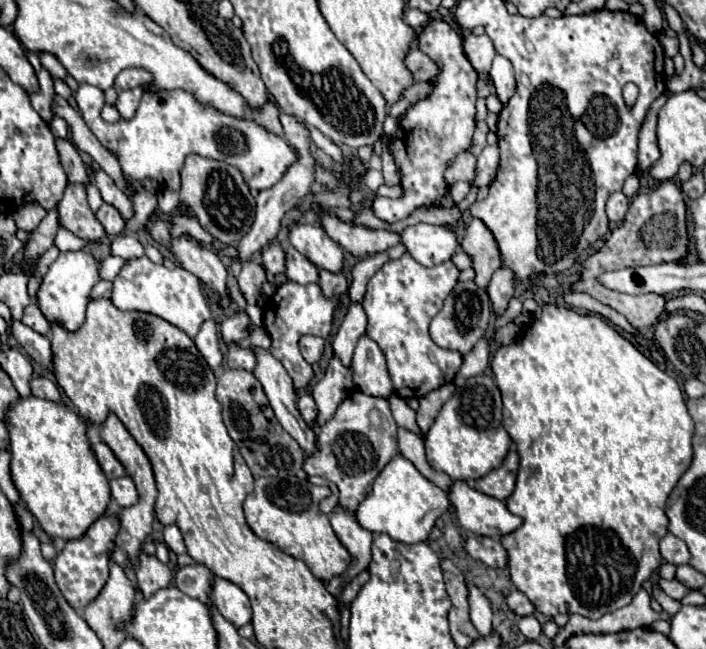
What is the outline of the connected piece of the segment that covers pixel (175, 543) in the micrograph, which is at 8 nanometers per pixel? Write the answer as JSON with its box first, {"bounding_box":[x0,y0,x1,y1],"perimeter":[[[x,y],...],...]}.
{"bounding_box":[164,525,186,555],"perimeter":[[[168,525],[168,527],[164,529],[164,541],[166,541],[168,549],[170,549],[170,551],[174,551],[176,555],[186,553],[186,545],[184,545],[182,533],[180,533],[180,529],[178,529],[176,525]]]}

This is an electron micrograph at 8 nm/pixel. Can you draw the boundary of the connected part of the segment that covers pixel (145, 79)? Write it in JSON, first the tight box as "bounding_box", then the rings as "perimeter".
{"bounding_box":[114,69,152,91],"perimeter":[[[124,69],[118,73],[114,87],[124,91],[124,89],[134,89],[134,87],[142,87],[142,85],[150,85],[152,83],[152,75],[146,69]]]}

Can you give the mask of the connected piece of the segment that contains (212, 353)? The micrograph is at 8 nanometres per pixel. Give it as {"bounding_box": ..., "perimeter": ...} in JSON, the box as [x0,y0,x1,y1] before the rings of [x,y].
{"bounding_box":[194,319,224,371],"perimeter":[[[212,319],[202,325],[200,333],[194,337],[194,343],[196,343],[198,351],[202,353],[202,357],[206,359],[206,363],[210,365],[210,369],[218,371],[224,363],[224,355],[222,355],[222,349],[220,349],[218,325]]]}

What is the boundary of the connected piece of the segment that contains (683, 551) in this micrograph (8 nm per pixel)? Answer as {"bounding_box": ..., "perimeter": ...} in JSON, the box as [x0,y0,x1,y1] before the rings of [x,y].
{"bounding_box":[660,533,690,565],"perimeter":[[[666,533],[660,539],[660,555],[664,561],[668,561],[672,565],[682,565],[682,563],[688,563],[688,559],[690,559],[686,543],[672,533]]]}

